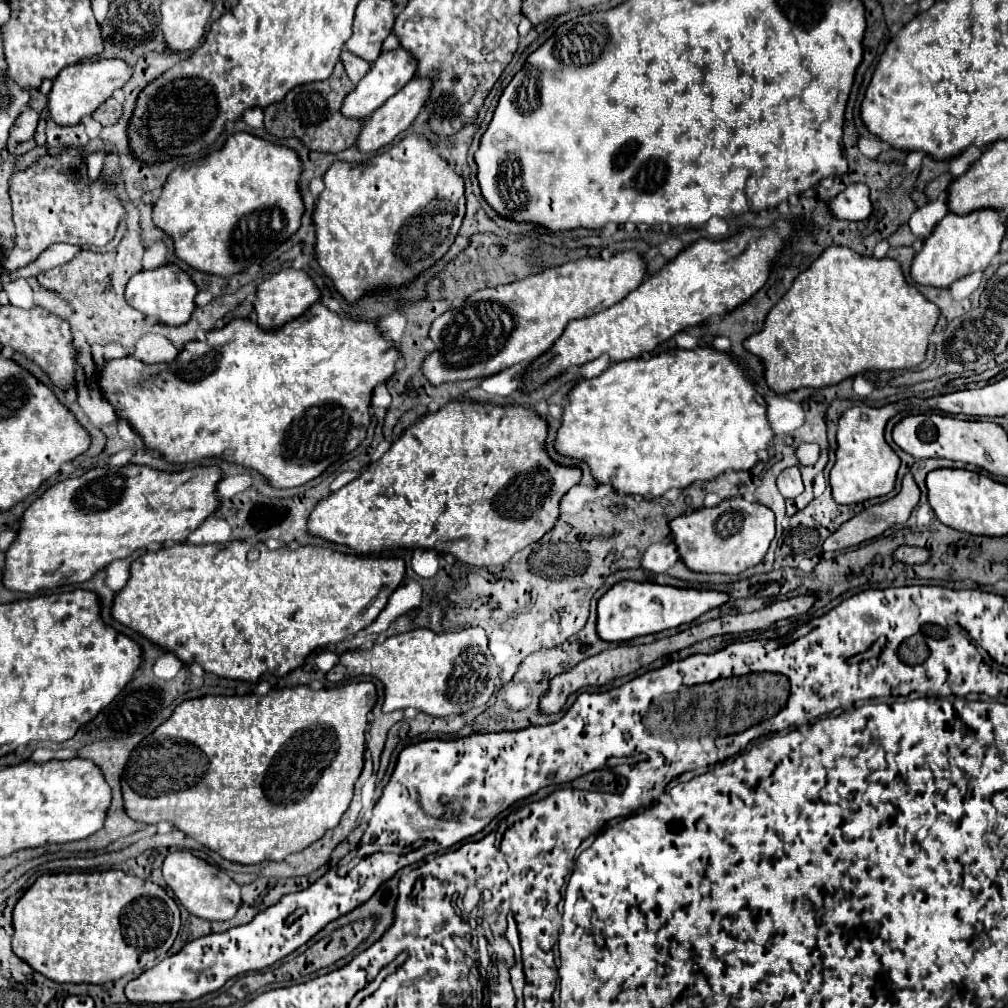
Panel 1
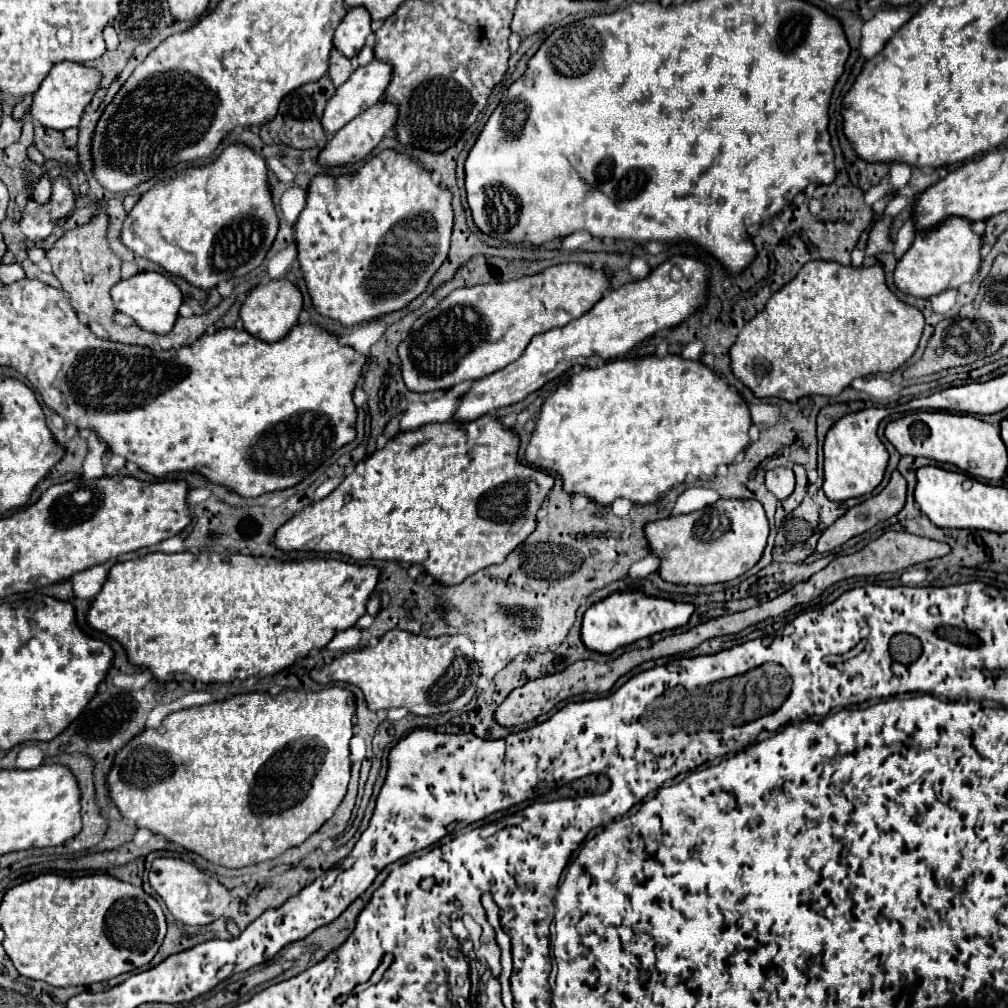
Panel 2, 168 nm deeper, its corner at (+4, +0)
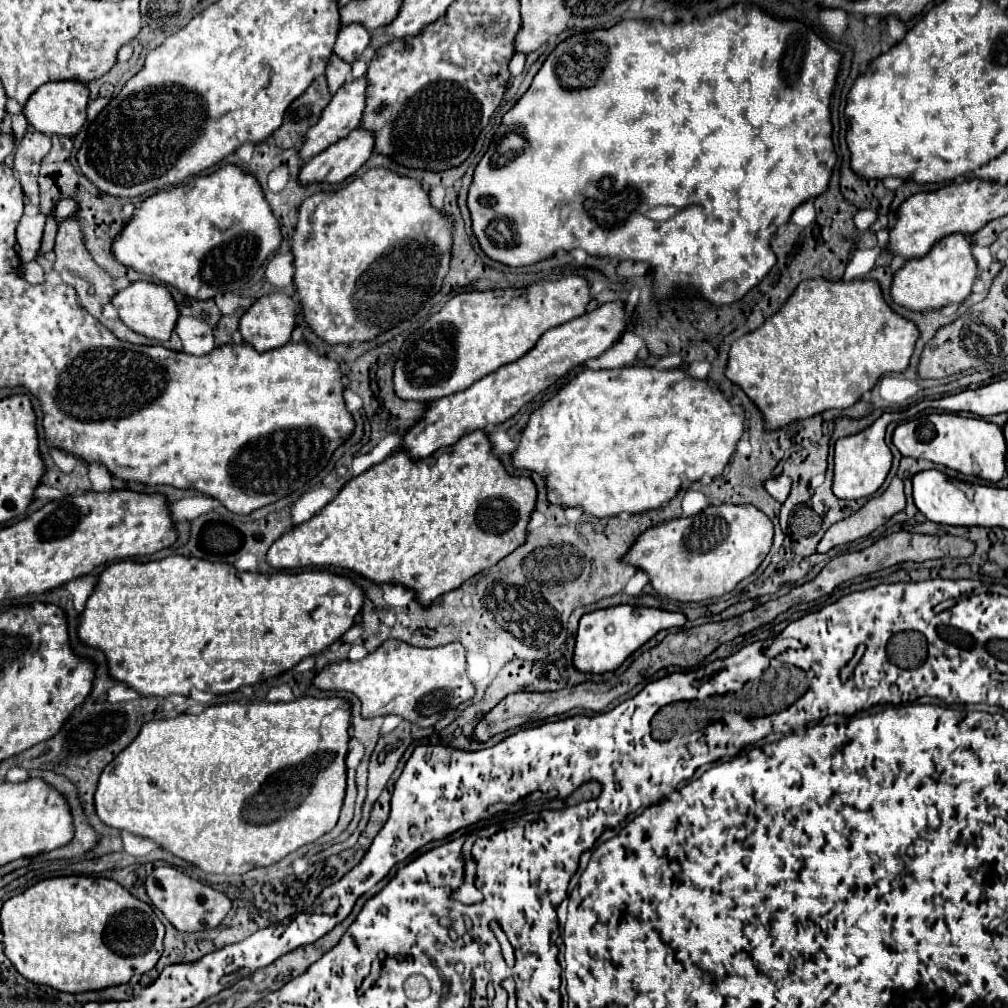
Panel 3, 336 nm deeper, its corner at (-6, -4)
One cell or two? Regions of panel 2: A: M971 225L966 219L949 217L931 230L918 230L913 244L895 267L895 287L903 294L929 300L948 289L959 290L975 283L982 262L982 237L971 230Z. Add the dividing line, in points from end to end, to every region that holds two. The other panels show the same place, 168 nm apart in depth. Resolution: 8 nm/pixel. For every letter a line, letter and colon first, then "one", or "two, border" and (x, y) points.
A: one

